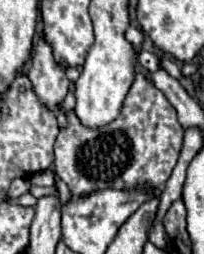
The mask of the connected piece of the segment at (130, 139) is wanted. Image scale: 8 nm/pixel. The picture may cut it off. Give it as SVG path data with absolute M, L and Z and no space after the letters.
M139 72L123 100L119 118L107 126L89 128L79 122L75 110L67 112L67 126L59 130L55 142L55 172L75 198L105 188L163 188L177 164L183 132L183 126L177 122L177 112L165 94L153 86L149 76Z

